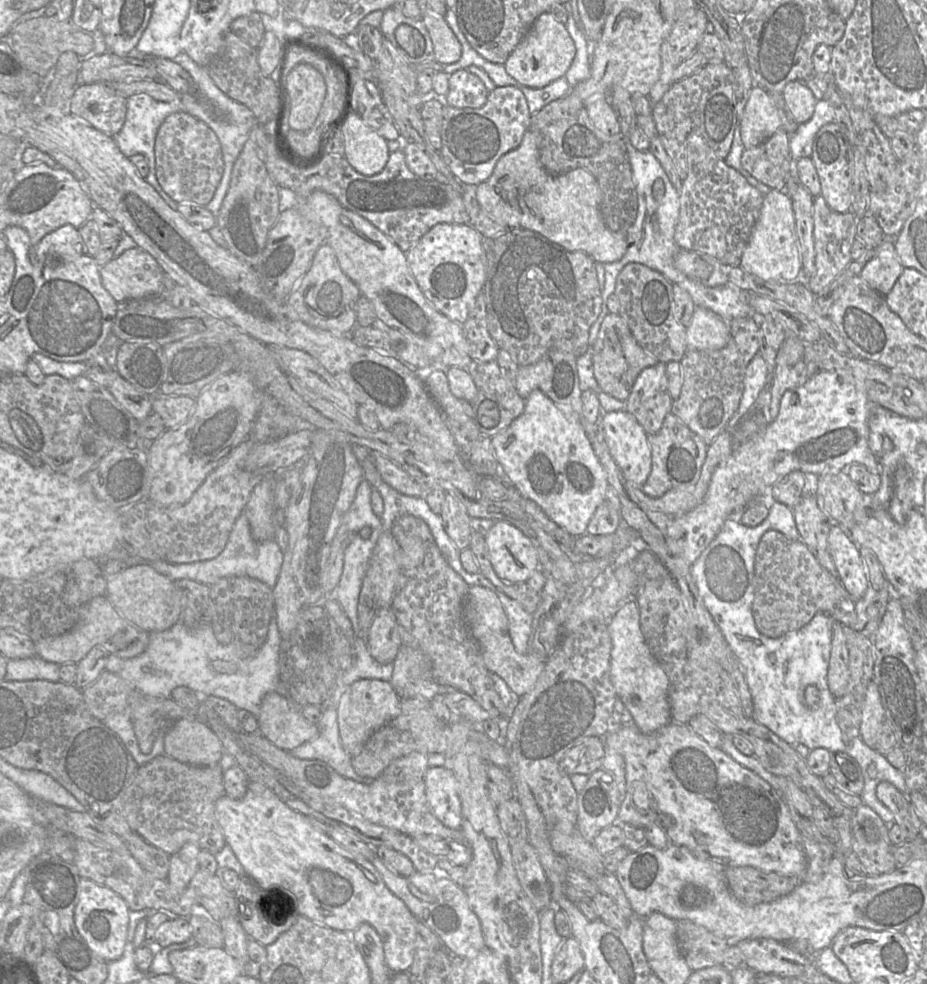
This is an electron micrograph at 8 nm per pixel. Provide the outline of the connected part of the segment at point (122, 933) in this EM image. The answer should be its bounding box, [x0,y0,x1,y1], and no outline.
[74,879,130,959]

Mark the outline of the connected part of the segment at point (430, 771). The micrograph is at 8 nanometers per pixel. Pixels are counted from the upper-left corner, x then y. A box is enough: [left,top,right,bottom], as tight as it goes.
[423,766,461,828]

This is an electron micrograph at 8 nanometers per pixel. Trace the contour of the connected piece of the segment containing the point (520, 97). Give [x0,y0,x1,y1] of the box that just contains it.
[440,86,531,187]

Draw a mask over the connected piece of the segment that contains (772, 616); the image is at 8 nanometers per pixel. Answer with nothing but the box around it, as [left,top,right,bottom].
[752,530,856,638]

